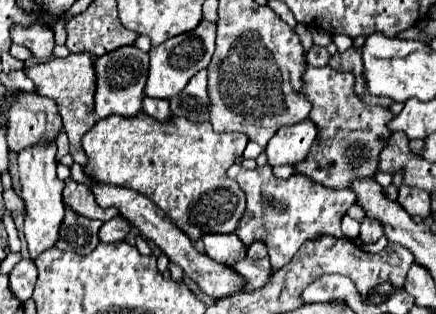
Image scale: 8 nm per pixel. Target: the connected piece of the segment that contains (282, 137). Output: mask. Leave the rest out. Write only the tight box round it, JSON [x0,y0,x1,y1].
[264,118,318,166]

